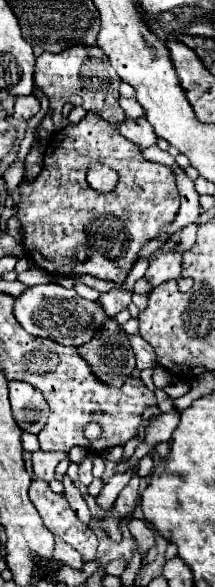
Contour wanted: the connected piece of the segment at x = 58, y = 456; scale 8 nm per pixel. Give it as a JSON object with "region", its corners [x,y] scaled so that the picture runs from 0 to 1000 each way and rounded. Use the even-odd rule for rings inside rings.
{"region":[[[158,768],[149,772],[149,796],[158,796],[158,809],[177,816],[205,819],[242,819],[251,816],[251,799],[260,792],[307,782],[307,772],[214,772],[214,768]]]}

